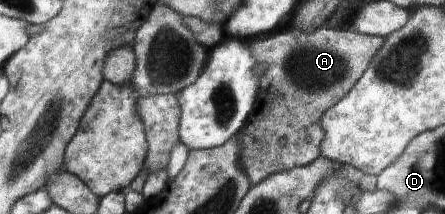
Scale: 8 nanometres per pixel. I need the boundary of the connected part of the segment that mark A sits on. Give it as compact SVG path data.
M325 26L313 29L310 33L276 29L269 35L246 40L248 46L252 48L252 54L260 60L260 66L264 68L263 80L261 80L264 92L257 98L247 124L238 133L241 137L239 158L252 187L273 173L311 165L321 156L320 146L325 134L321 126L323 114L339 102L360 80L386 40L386 37L363 34L355 29L344 27L335 29Z

